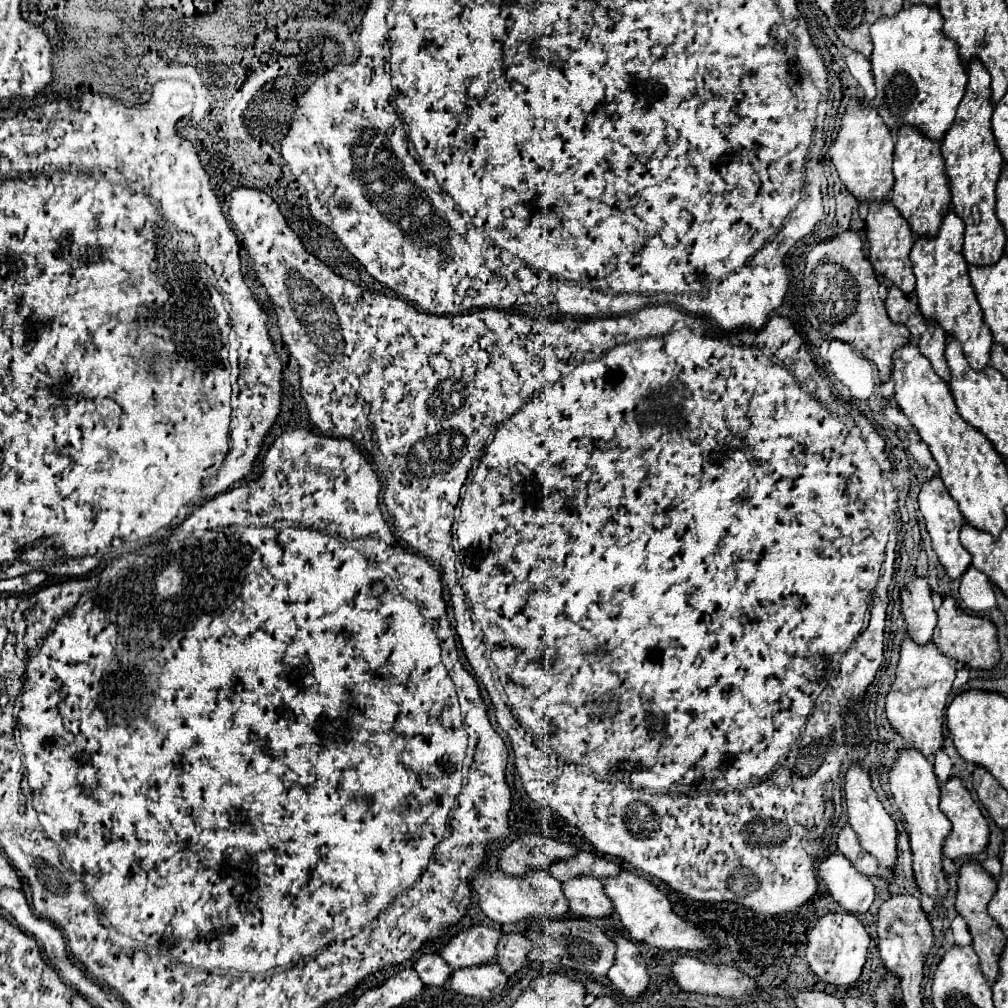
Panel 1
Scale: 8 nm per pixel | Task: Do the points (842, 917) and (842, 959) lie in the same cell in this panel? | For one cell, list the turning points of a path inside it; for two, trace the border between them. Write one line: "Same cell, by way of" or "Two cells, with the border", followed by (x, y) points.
Same cell, by way of (846, 921), (843, 957)

